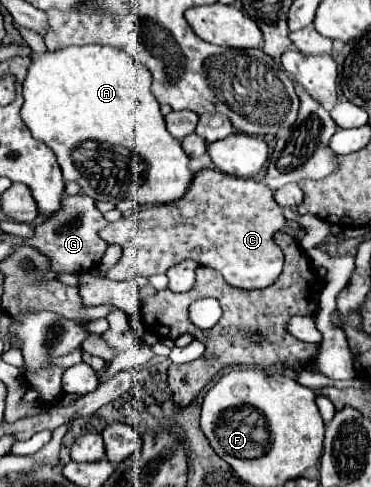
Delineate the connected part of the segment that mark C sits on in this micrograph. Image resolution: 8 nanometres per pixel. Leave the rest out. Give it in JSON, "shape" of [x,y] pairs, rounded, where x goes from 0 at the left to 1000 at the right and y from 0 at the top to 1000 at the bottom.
{"shape":[[[547,347],[493,409],[369,429],[358,441],[294,458],[267,474],[267,487],[332,507],[332,528],[288,556],[305,577],[445,561],[472,540],[520,532],[585,552],[628,589],[709,593],[752,569],[763,548],[763,520],[736,499],[736,478],[757,474],[763,462],[763,433],[709,376]]]}

